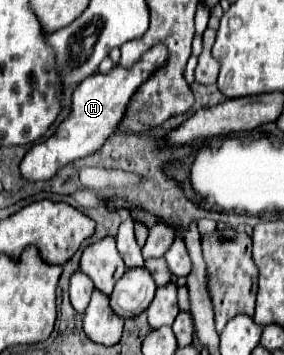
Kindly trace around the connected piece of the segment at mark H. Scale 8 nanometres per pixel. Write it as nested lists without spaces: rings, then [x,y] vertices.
[[[153,47],[143,55],[139,63],[135,63],[129,69],[123,69],[121,65],[113,67],[109,73],[95,73],[87,77],[71,95],[71,113],[67,119],[63,119],[53,133],[53,137],[33,143],[33,147],[25,153],[19,171],[25,181],[47,181],[53,179],[55,173],[65,167],[71,161],[83,159],[95,151],[101,149],[105,139],[115,133],[115,127],[119,125],[125,107],[131,99],[131,95],[137,91],[137,87],[147,79],[157,67],[161,67],[167,61],[167,49],[165,47]]]

